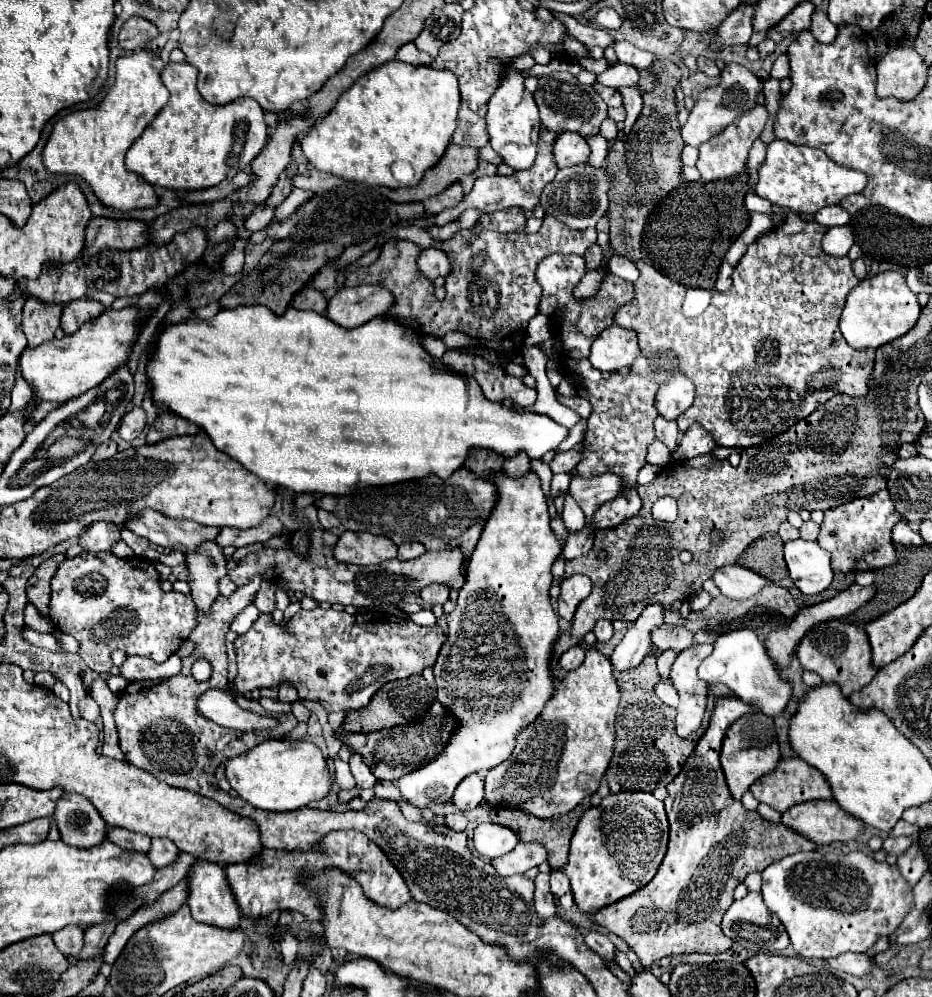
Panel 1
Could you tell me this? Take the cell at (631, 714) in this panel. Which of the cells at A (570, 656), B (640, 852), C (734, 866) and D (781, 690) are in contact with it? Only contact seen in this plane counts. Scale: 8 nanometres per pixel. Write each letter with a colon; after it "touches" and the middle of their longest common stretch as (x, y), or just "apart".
A: apart
B: touches (631, 790)
C: touches (699, 738)
D: touches (723, 684)

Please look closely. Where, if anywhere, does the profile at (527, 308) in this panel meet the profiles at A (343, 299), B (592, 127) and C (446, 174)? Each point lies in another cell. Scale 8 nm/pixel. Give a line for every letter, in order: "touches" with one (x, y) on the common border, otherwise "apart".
A: touches (380, 285)
B: apart
C: apart

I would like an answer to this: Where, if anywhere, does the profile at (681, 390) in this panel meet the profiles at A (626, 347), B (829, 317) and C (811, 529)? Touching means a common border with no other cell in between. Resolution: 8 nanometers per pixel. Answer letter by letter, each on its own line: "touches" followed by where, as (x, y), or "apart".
A: apart
B: touches (694, 391)
C: apart

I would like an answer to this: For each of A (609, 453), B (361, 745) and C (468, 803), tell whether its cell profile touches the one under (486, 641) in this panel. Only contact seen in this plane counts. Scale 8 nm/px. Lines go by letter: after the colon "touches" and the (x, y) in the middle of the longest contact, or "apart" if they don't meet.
A: touches (562, 548)
B: touches (441, 749)
C: touches (463, 778)

